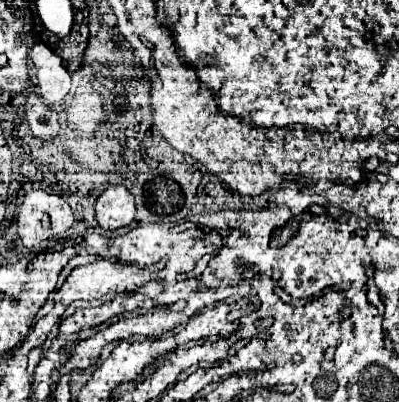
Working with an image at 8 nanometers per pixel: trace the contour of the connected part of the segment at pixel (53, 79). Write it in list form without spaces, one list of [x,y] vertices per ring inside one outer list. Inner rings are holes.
[[[42,41],[30,51],[38,77],[38,93],[48,107],[56,107],[70,92],[70,73],[62,67],[62,59],[52,53]]]

